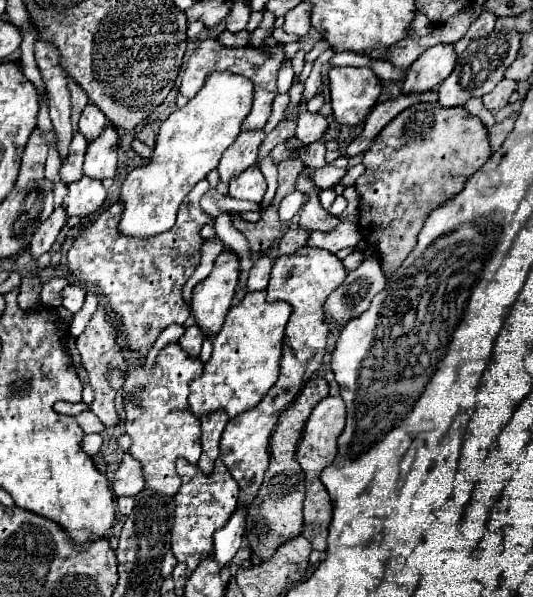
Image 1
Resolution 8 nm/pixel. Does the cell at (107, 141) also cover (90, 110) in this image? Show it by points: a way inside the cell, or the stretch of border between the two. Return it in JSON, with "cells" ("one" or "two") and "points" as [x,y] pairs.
{"cells":"two","points":[[88,143],[96,141],[97,137],[101,135],[101,133],[105,130],[105,127],[108,124]]}

